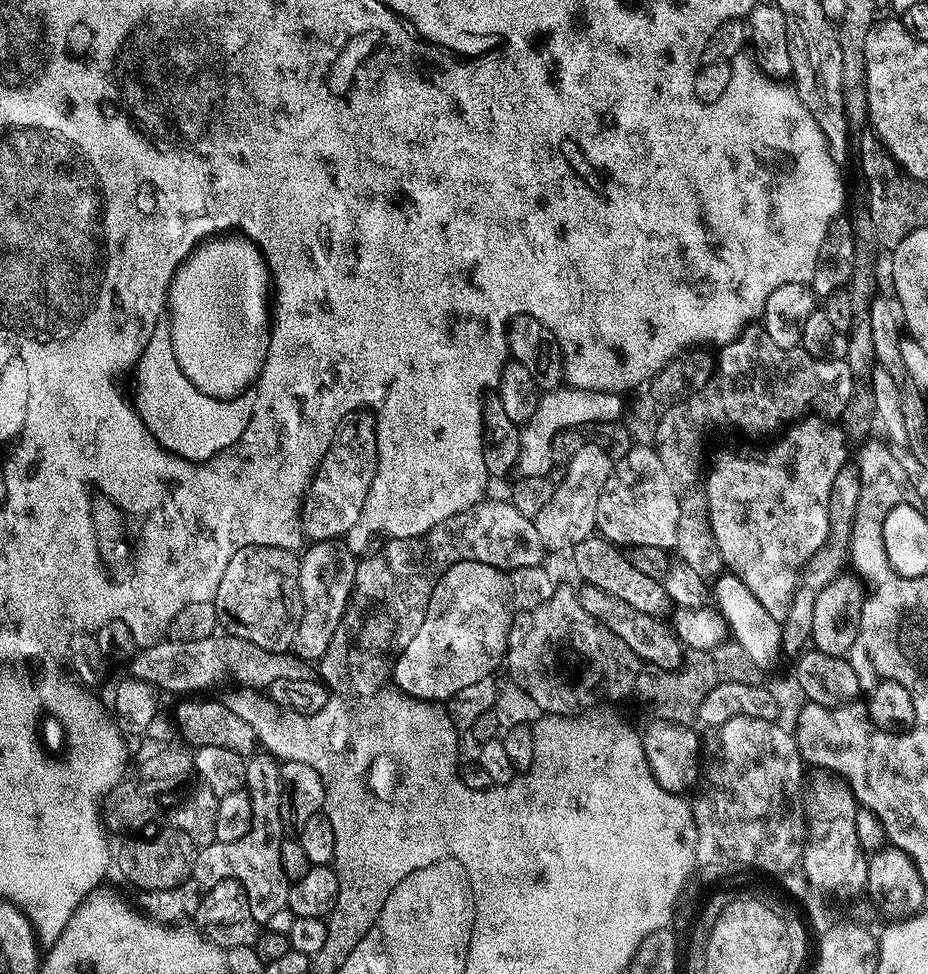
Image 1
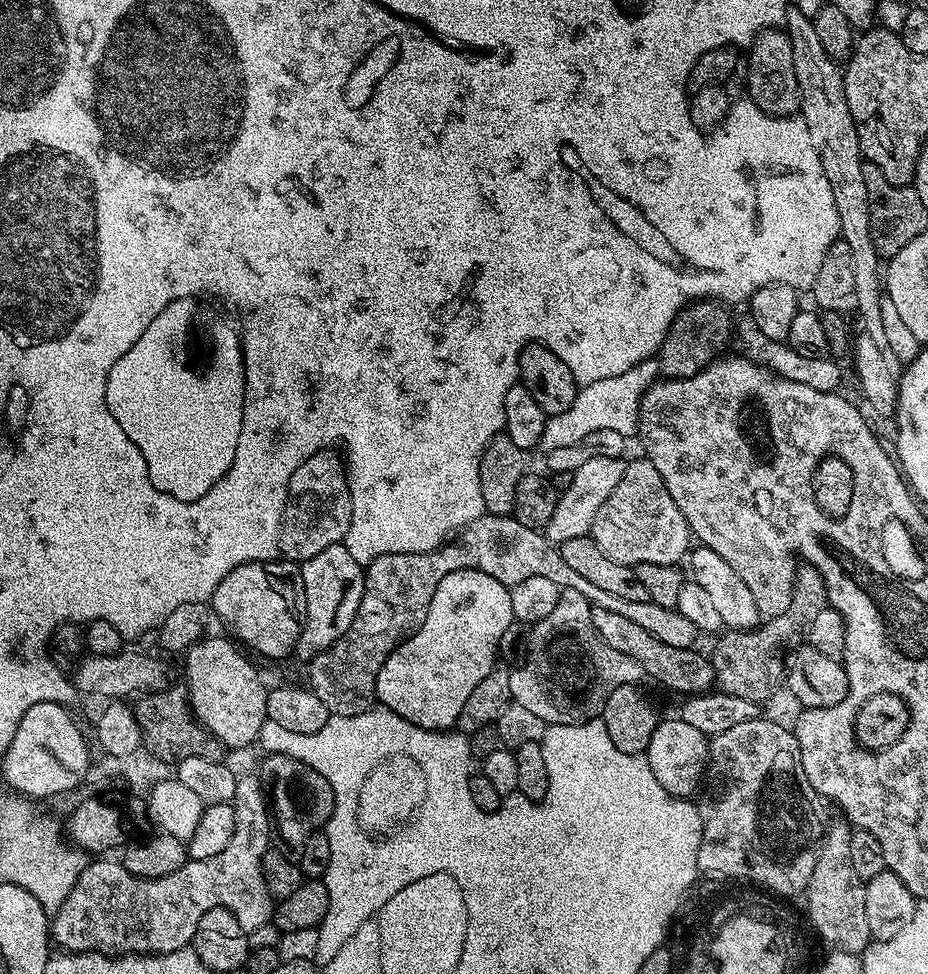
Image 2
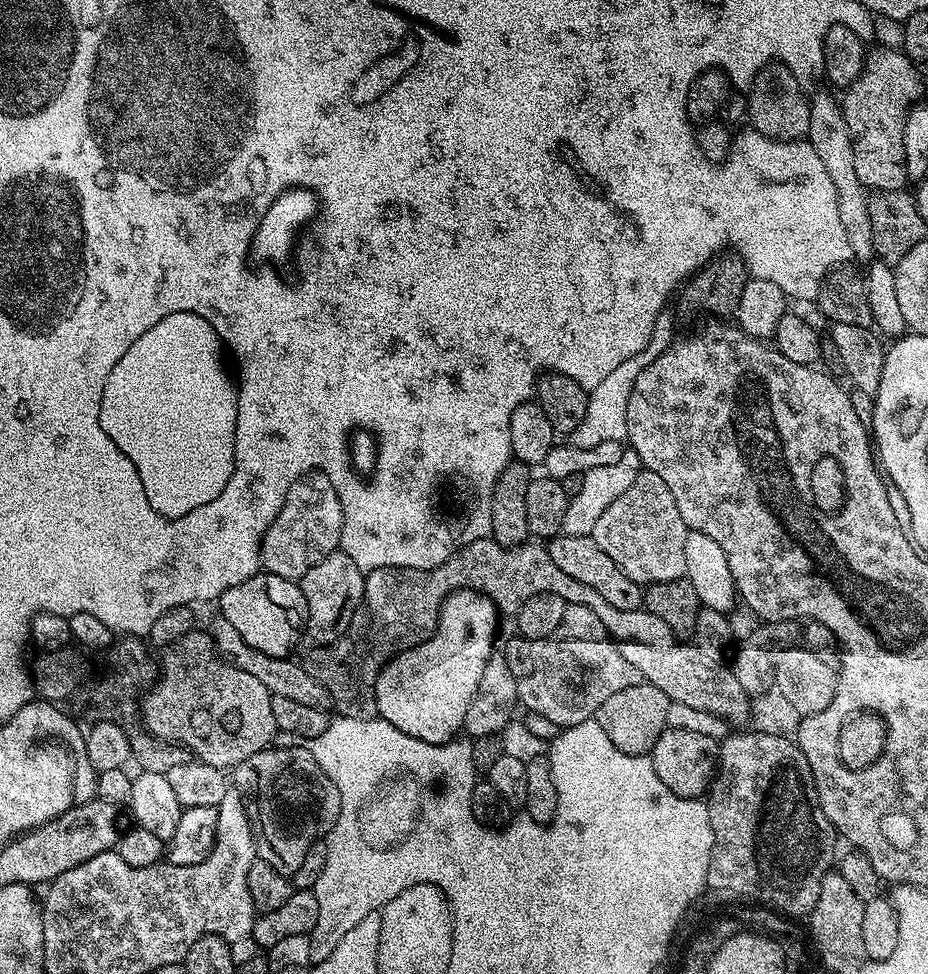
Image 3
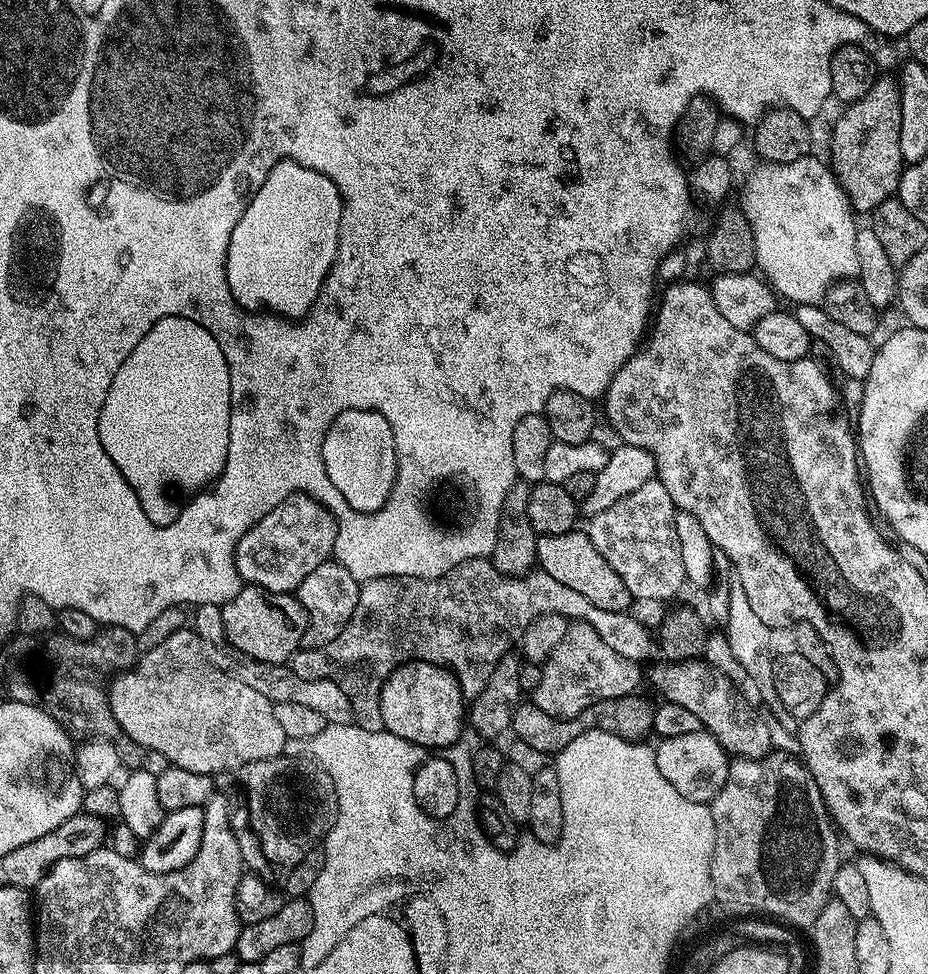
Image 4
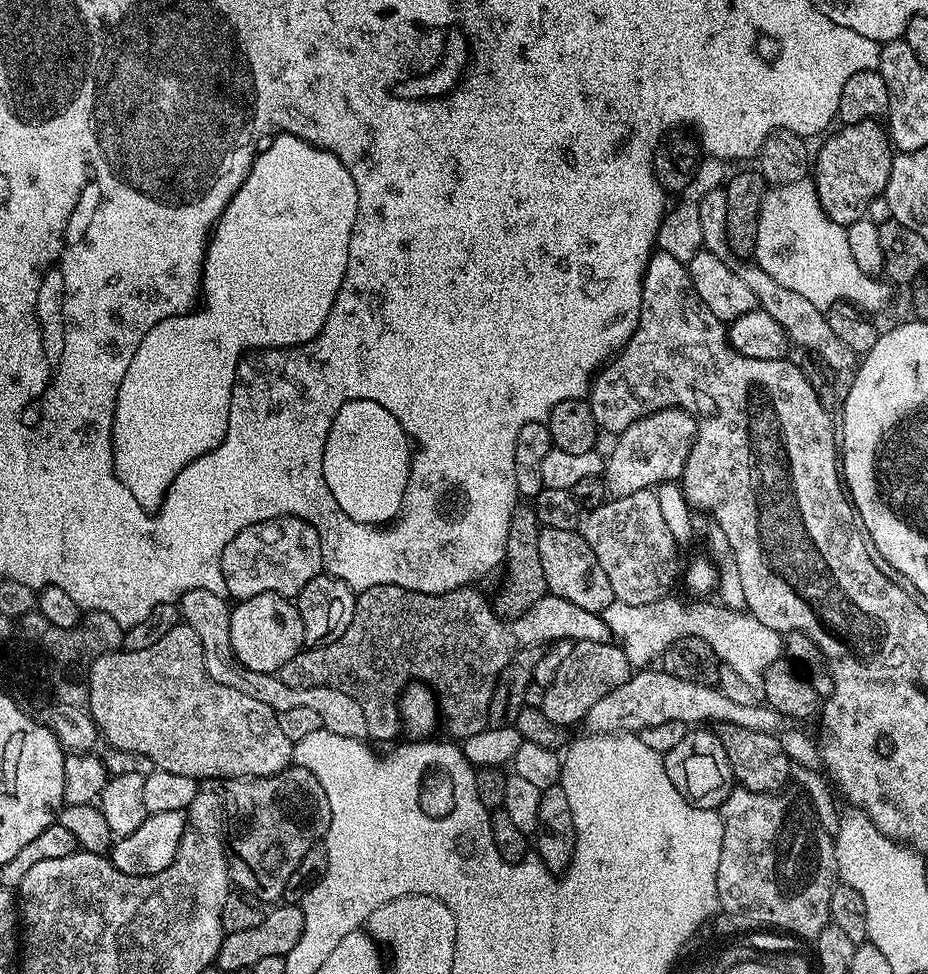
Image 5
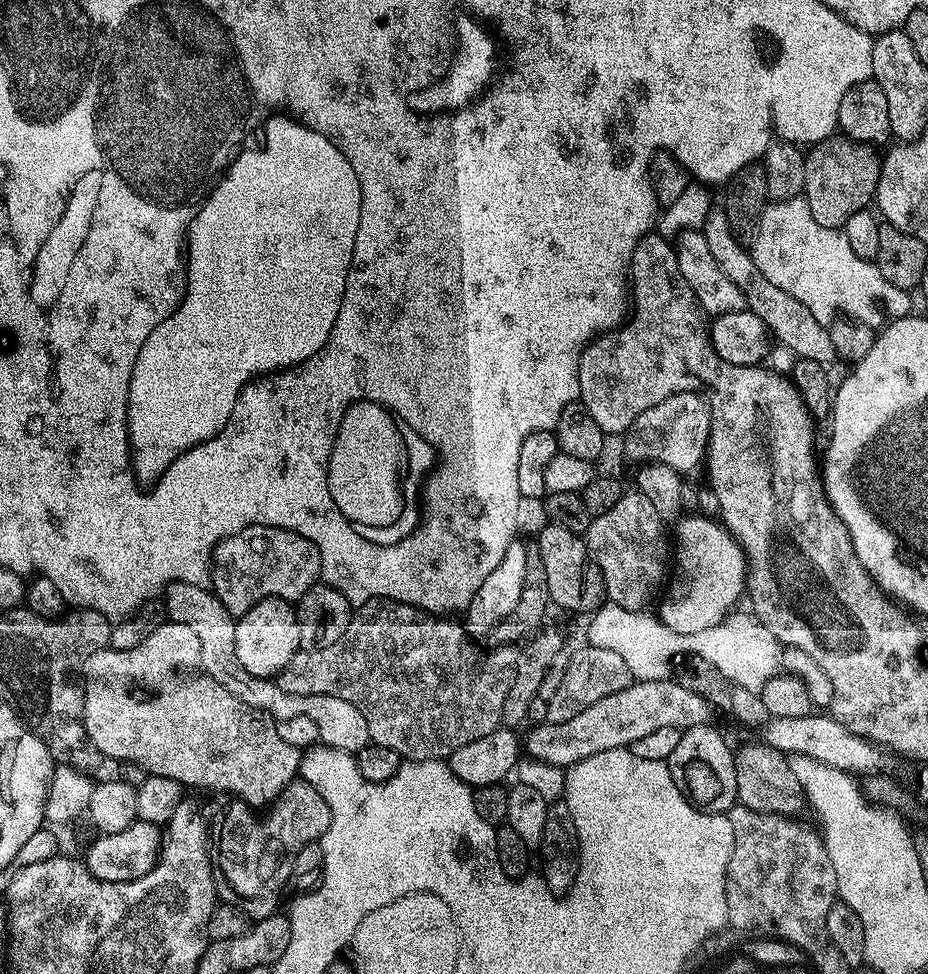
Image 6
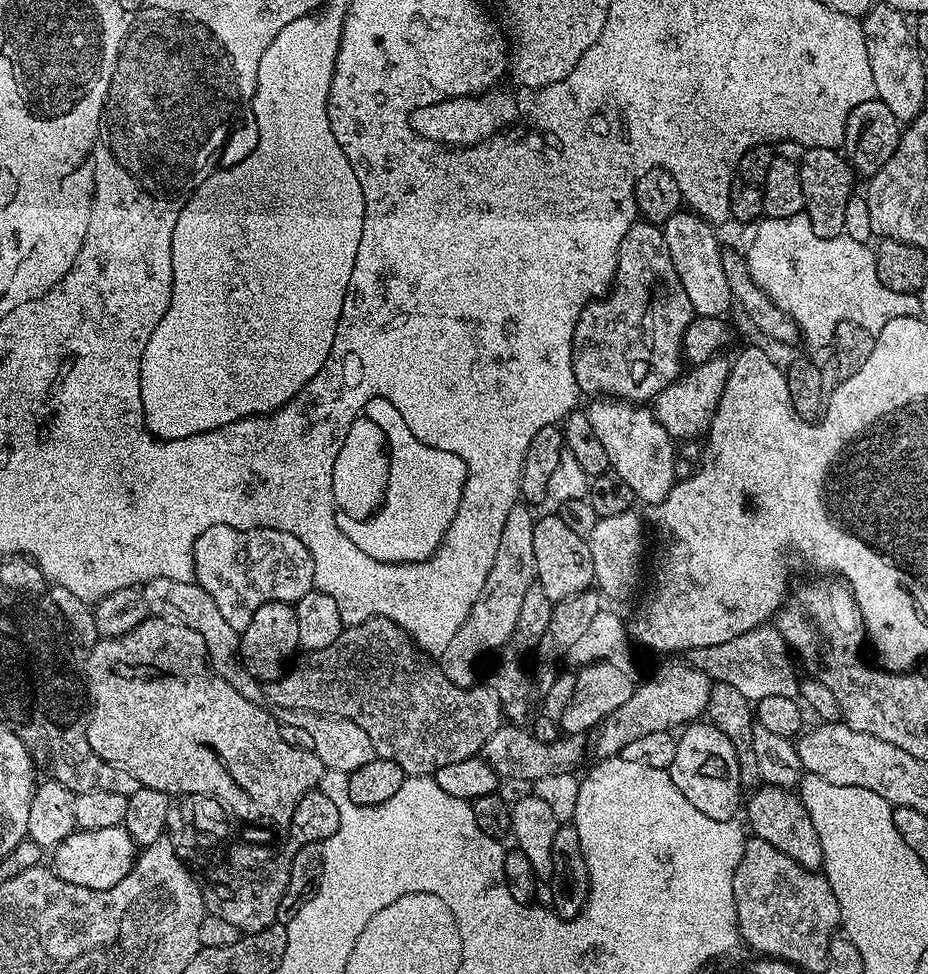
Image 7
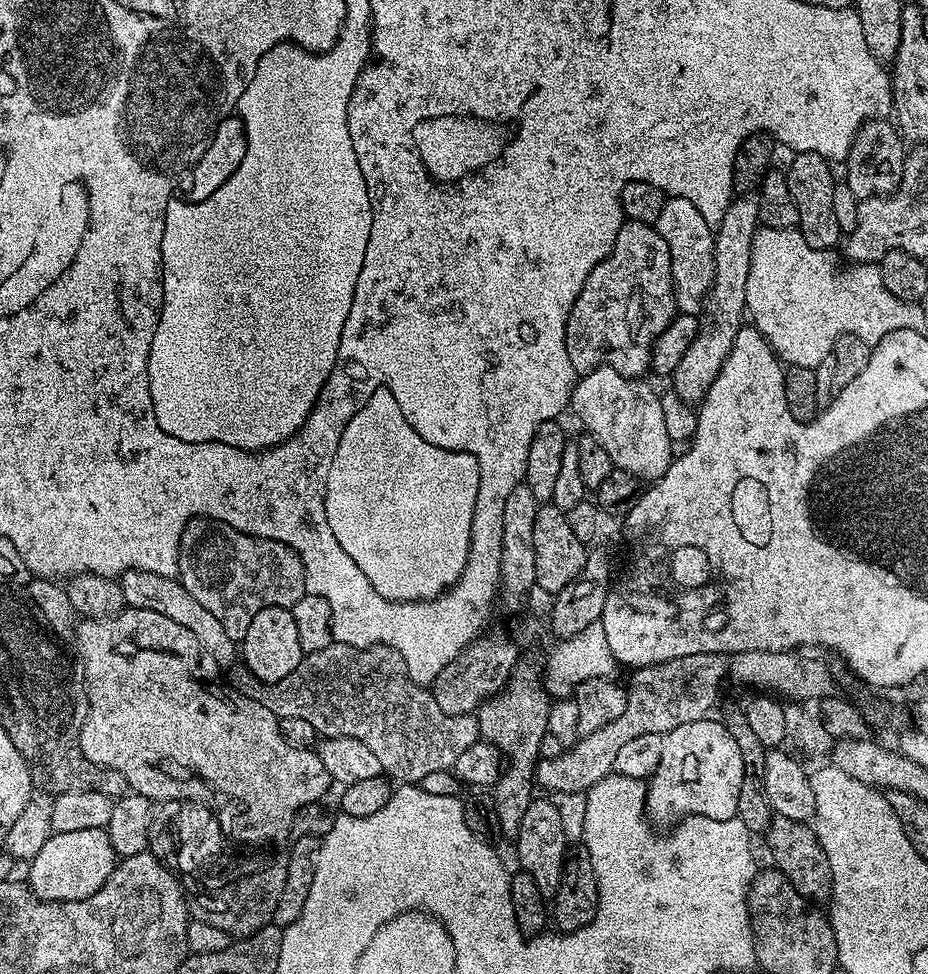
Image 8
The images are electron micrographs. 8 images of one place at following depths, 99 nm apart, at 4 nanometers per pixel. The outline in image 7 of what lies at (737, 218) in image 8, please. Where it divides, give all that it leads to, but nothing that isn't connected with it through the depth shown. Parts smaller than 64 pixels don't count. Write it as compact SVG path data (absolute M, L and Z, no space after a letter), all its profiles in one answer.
M717 354L689 369L689 372L687 369L676 381L667 388L663 388L654 397L654 411L658 422L676 442L692 440L695 436L703 437L707 433L718 402L724 393L724 387L732 369L732 360L724 357L724 354Z

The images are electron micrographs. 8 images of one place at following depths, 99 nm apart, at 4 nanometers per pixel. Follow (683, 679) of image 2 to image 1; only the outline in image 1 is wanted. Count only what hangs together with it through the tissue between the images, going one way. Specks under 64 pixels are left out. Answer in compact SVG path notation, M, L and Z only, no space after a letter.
M581 583L579 587L578 595L582 610L586 610L590 618L606 625L618 638L622 638L622 642L630 646L637 660L662 672L674 672L681 667L686 655L685 649L676 639L676 633L661 619L650 614L642 614L642 610L634 610L634 606L626 606L626 602L614 598L614 594L606 594L606 590L598 590L598 586Z

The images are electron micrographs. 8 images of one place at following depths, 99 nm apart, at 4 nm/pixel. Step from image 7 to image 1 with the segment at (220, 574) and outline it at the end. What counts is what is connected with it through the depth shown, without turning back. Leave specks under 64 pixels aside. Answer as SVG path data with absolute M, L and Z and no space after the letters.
M371 419L357 424L345 422L336 430L336 438L329 444L326 454L312 476L312 483L304 493L304 502L298 528L312 542L336 542L344 538L358 521L362 504L370 490L375 472L376 430Z

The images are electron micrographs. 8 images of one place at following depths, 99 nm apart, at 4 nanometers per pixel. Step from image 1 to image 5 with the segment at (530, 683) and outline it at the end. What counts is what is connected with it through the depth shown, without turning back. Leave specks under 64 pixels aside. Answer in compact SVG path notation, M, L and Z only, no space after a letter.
M575 641L573 650L557 670L554 682L545 687L540 709L554 724L567 726L566 724L577 723L579 725L590 710L590 706L598 702L598 698L606 698L610 690L618 690L618 686L622 686L622 682L626 682L633 674L632 663L626 658L619 644Z

